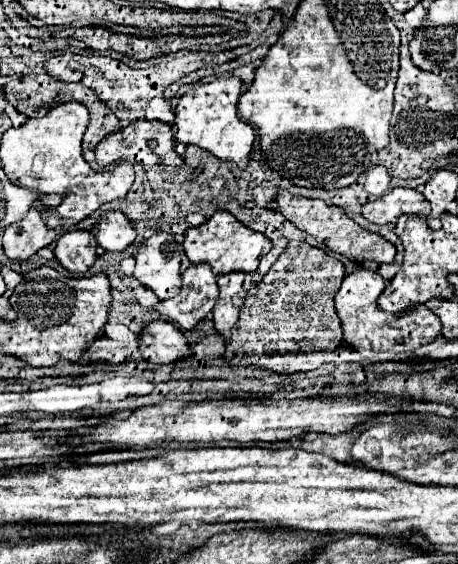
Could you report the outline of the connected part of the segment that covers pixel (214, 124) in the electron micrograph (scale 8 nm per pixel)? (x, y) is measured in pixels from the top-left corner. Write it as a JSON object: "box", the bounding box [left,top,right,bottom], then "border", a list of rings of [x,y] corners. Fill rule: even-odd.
{"box":[176,78,254,170],"border":[[[216,78],[214,82],[200,84],[192,92],[184,94],[176,108],[176,142],[194,144],[202,150],[212,152],[220,160],[230,160],[238,164],[242,170],[248,166],[248,156],[254,142],[254,130],[236,114],[236,104],[242,94],[240,78]]]}

